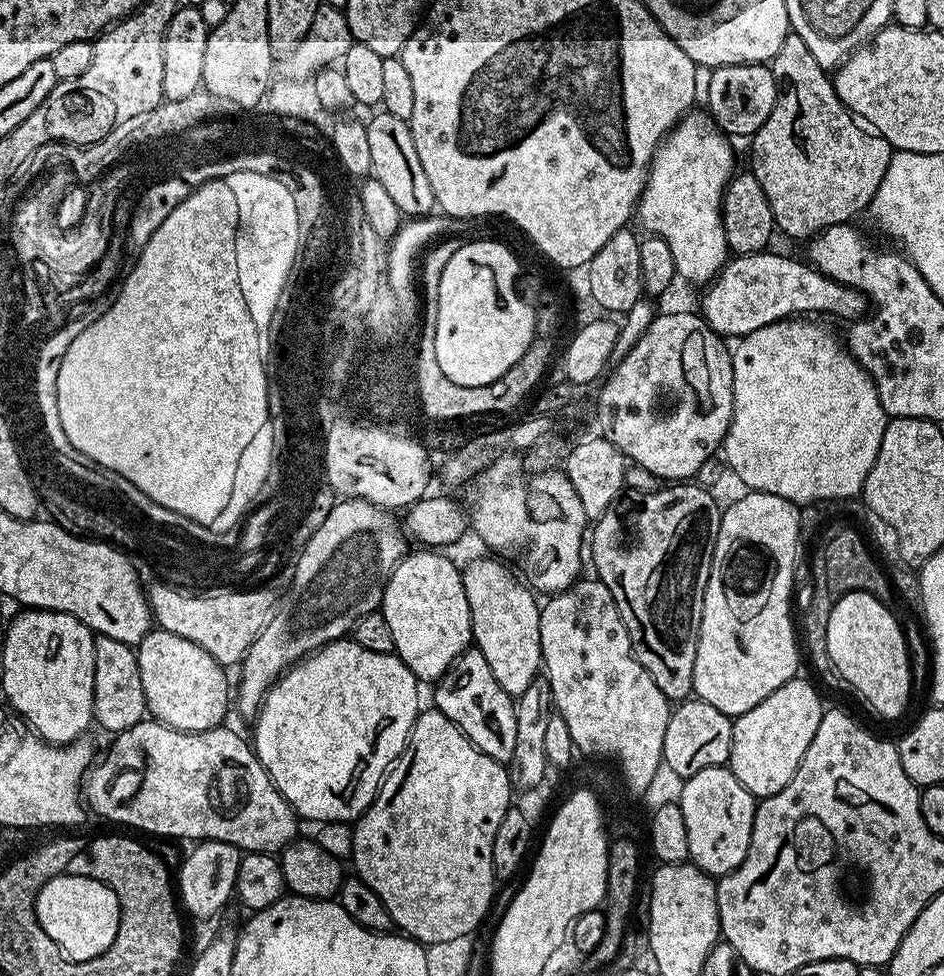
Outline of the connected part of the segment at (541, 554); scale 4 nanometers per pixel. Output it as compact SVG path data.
M519 455L500 456L489 463L467 485L466 491L472 499L470 504L470 528L488 548L496 552L520 552L524 548L523 579L537 593L555 594L566 589L581 579L580 555L586 552L586 529L590 521L582 510L582 502L578 502L578 494L574 486L570 486L568 476L563 470L536 470L529 474L526 464Z

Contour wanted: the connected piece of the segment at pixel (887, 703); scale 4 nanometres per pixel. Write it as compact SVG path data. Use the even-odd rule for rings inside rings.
M848 592L831 605L826 616L824 643L828 645L828 658L833 669L877 712L888 720L896 720L908 708L912 696L912 664L908 661L908 644L904 632L896 621L893 609L868 592Z

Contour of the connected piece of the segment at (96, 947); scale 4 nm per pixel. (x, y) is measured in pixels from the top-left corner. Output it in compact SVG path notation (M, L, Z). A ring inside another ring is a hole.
M63 874L50 878L36 895L36 917L70 960L89 960L102 954L114 942L120 921L120 903L107 884L92 878Z

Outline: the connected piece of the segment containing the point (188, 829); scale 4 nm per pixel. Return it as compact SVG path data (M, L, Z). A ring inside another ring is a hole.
M145 718L130 726L130 730L115 733L112 745L108 748L108 753L104 757L99 757L98 762L93 763L92 767L86 773L86 779L82 785L82 796L86 801L87 807L92 808L104 820L113 820L116 824L125 824L128 828L137 828L140 832L153 832L156 836L173 836L174 839L192 840L199 842L201 840L217 840L226 842L230 846L239 848L241 853L246 852L271 852L279 853L287 844L291 844L297 839L296 823L298 817L291 806L282 798L282 794L274 786L270 774L262 766L262 762L257 758L255 751L247 739L244 740L229 726L211 728L205 732L179 732L170 726L160 723L158 720Z

